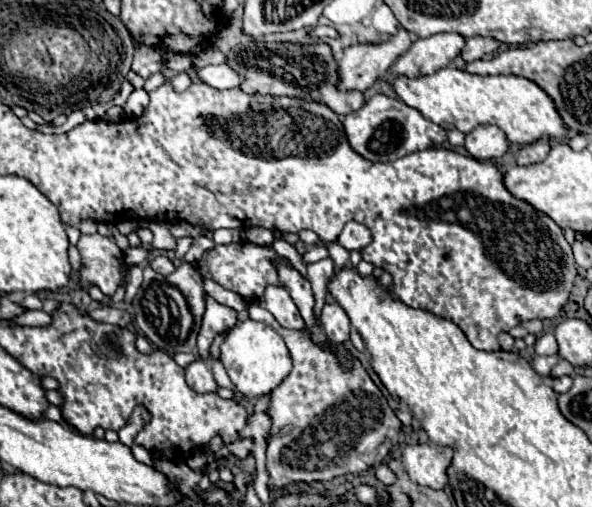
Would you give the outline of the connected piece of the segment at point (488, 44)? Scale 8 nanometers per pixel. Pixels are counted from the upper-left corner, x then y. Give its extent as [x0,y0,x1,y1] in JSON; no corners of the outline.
[462,37,502,63]

